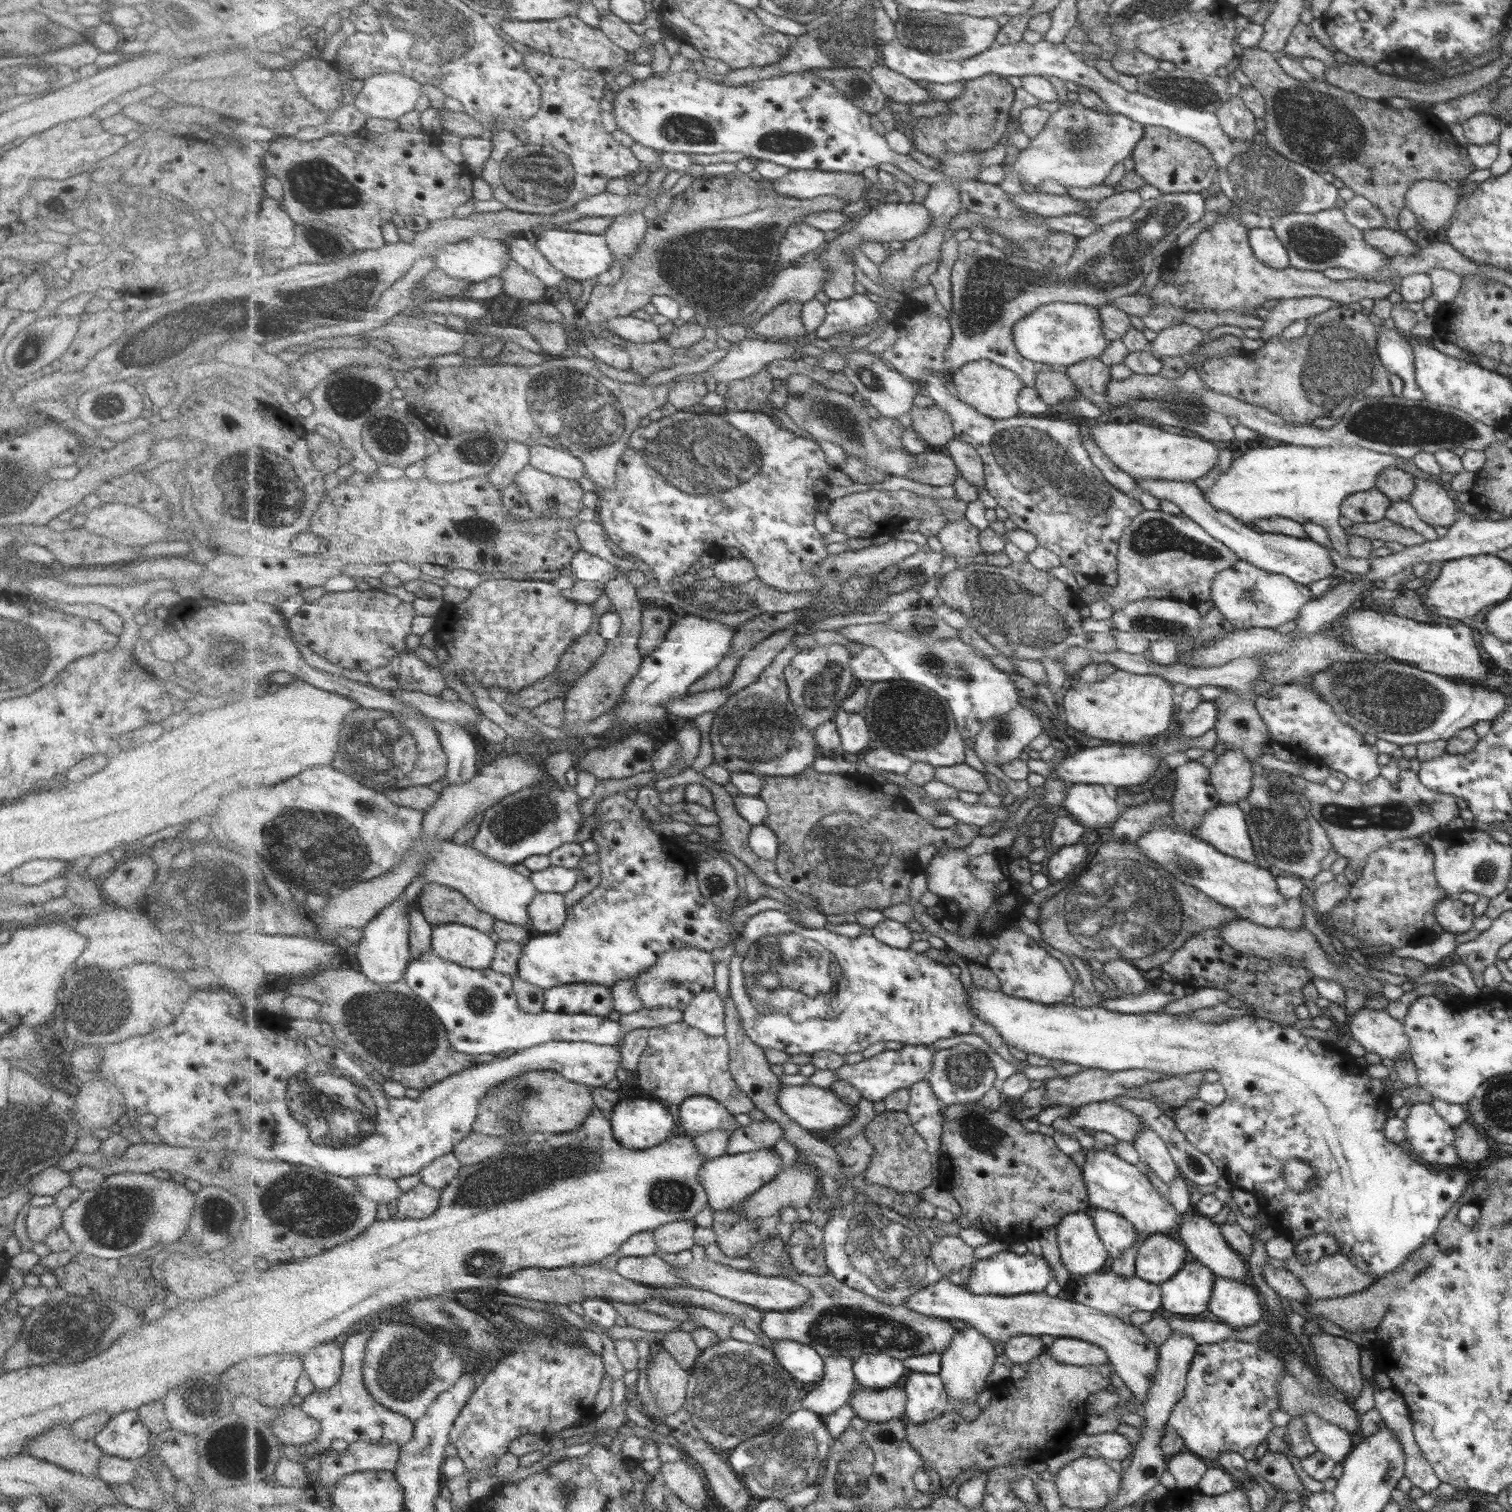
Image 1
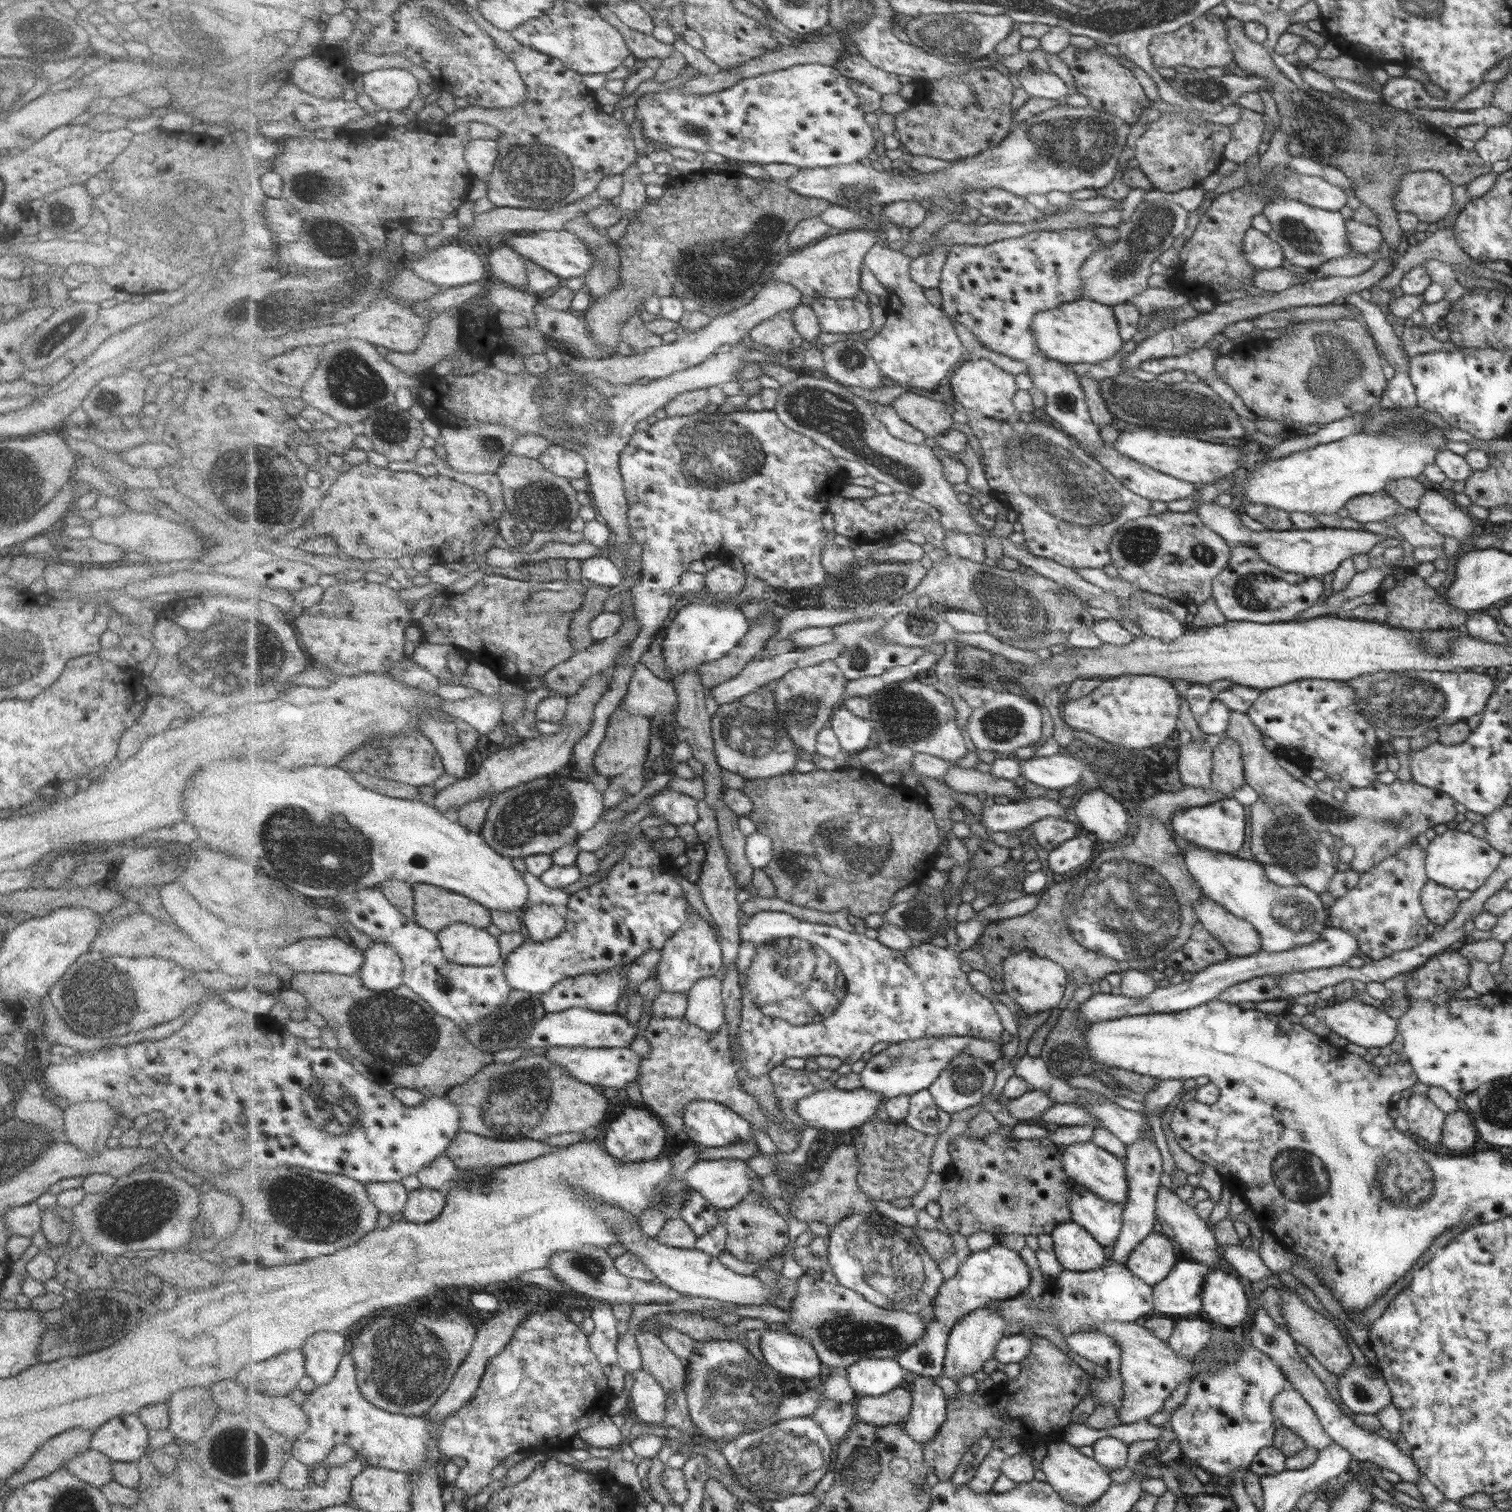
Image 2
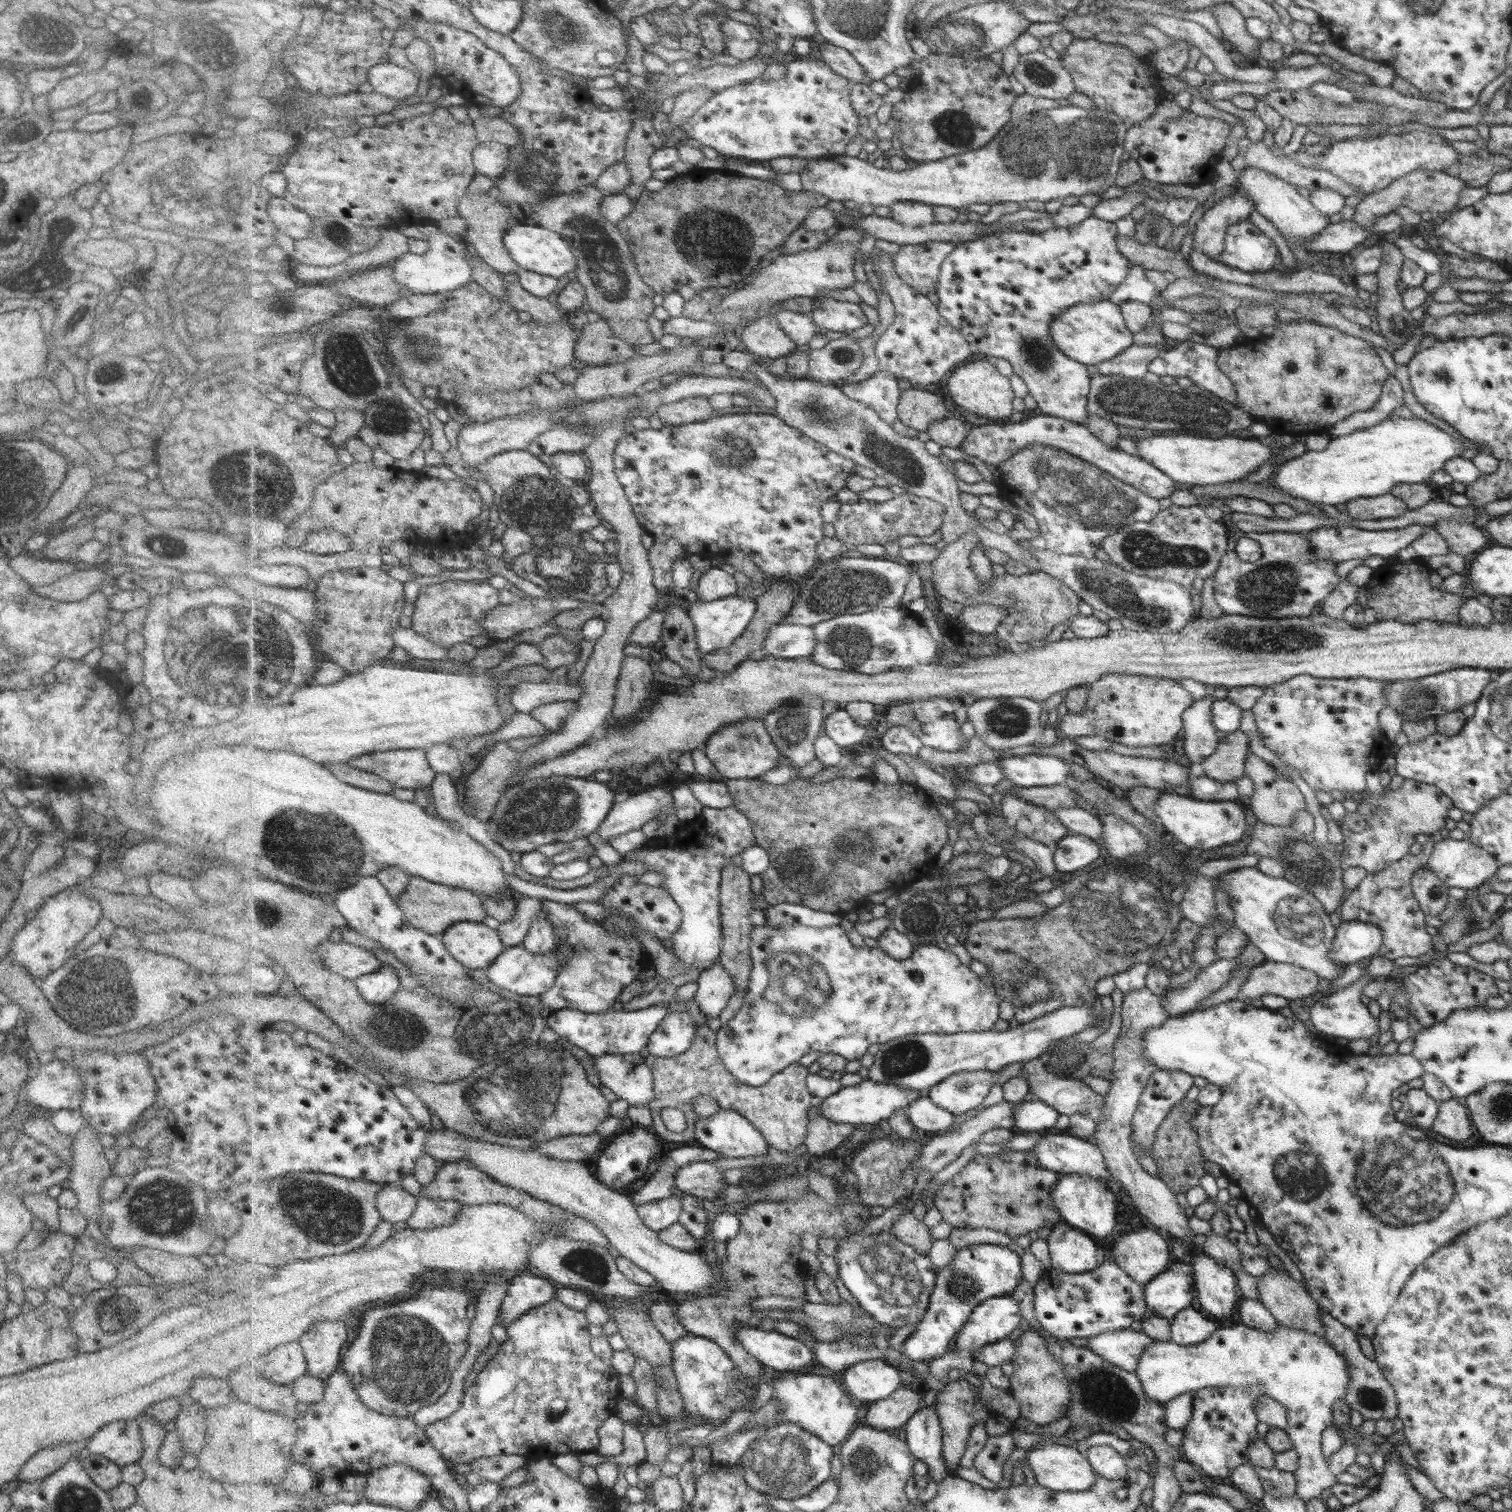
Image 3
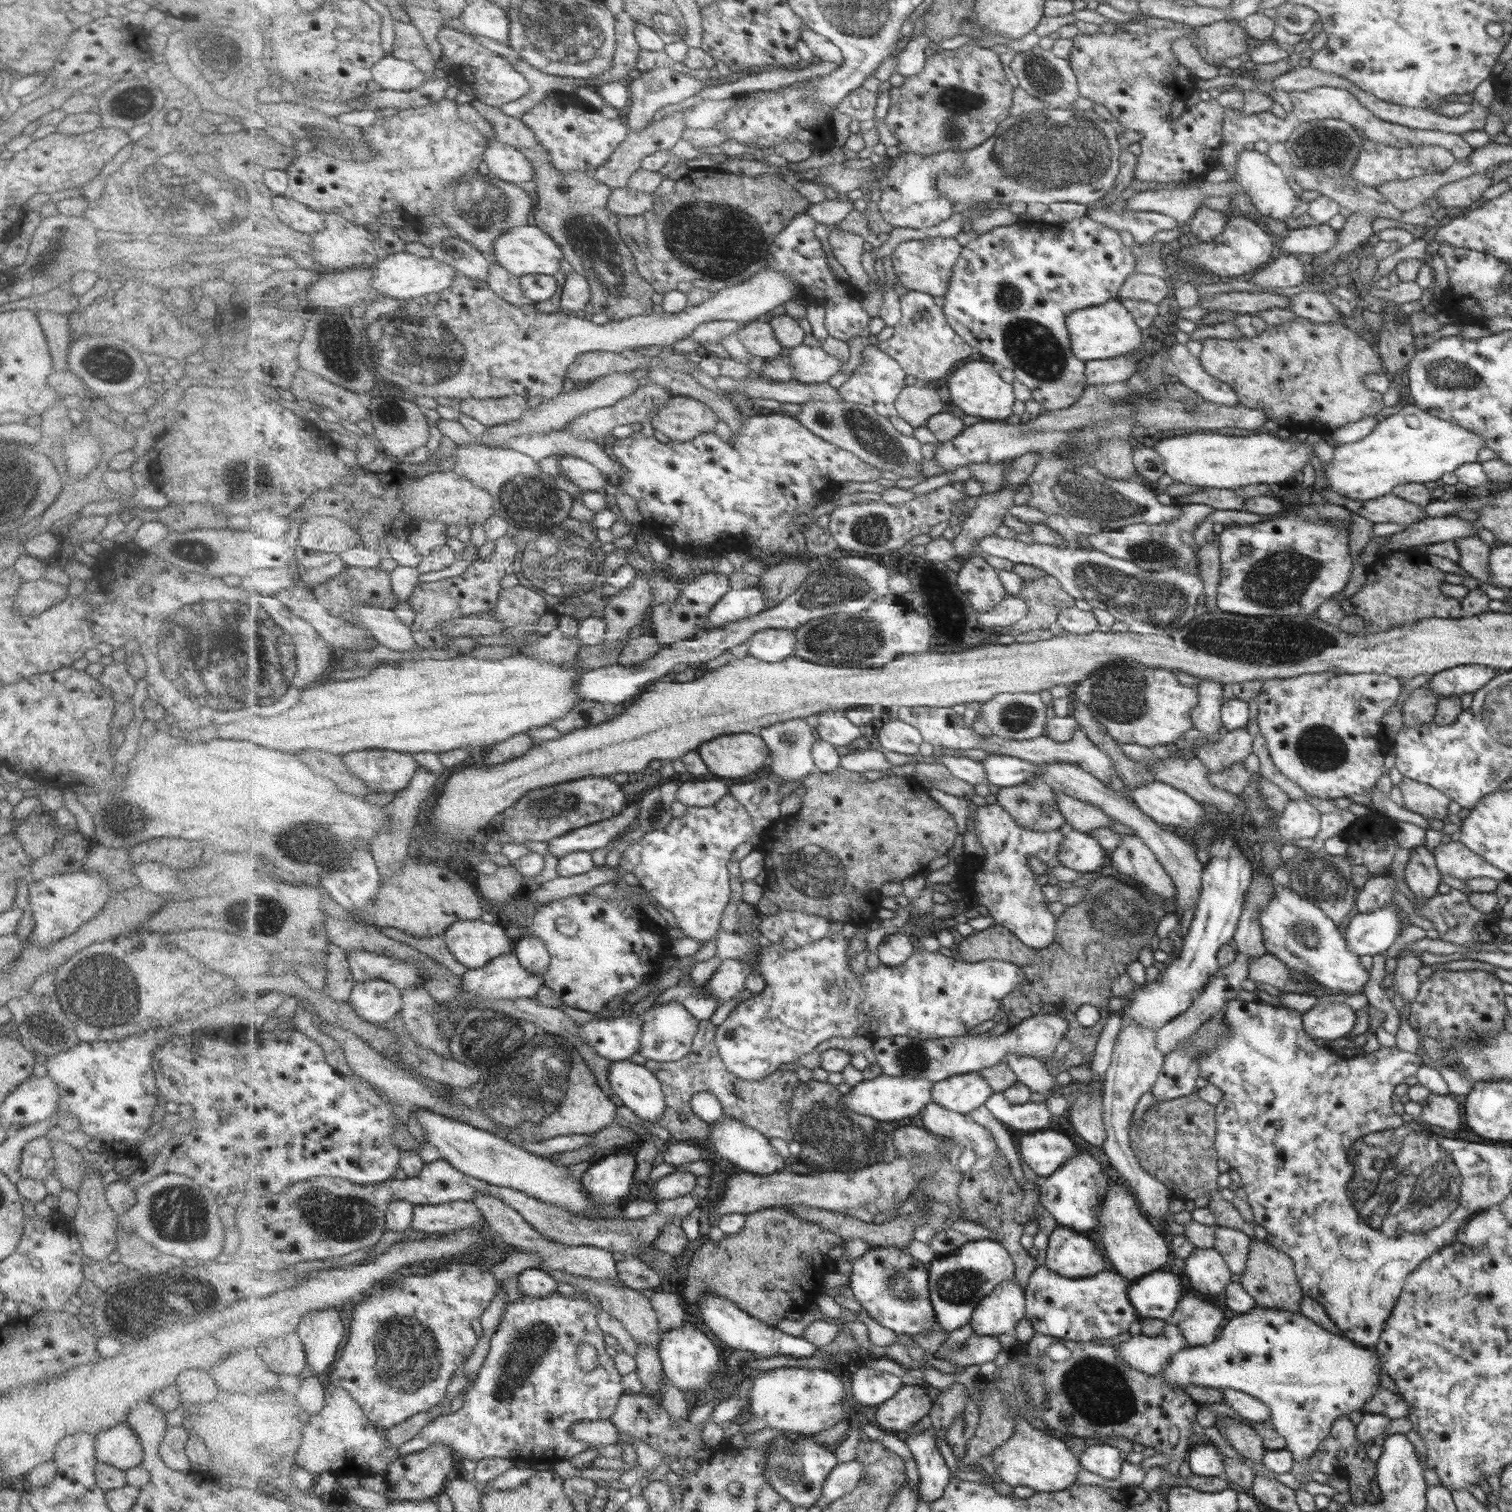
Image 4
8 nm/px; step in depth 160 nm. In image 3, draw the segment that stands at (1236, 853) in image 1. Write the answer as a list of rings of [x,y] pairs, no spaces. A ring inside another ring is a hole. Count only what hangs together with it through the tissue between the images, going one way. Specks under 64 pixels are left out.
[[[1163,791],[1160,794],[1160,800],[1156,802],[1156,817],[1159,826],[1166,832],[1166,835],[1176,841],[1182,848],[1219,848],[1223,844],[1235,843],[1244,834],[1246,830],[1246,818],[1242,808],[1234,801],[1202,801],[1188,798],[1181,791]]]

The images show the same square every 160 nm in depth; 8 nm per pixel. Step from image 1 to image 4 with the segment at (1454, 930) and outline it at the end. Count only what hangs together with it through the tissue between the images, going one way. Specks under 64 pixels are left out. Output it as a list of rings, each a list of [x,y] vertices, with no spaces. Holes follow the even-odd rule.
[[[1426,845],[1415,846],[1410,849],[1410,860],[1406,864],[1406,884],[1416,898],[1425,901],[1434,897],[1438,884],[1442,884],[1439,868],[1432,852],[1428,852]]]

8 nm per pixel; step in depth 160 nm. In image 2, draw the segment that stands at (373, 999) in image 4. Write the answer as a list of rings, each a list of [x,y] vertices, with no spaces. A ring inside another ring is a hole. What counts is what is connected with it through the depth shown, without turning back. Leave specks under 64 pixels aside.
[[[376,940],[375,944],[365,951],[367,961],[364,968],[361,968],[360,975],[370,990],[393,991],[405,984],[405,962],[397,949],[389,944],[390,942],[385,942],[385,940]]]

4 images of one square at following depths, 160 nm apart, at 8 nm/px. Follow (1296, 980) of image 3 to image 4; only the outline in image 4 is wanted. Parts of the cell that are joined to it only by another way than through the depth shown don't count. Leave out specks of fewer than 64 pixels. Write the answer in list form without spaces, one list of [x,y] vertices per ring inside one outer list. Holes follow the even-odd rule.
[[[1266,953],[1249,960],[1249,978],[1254,982],[1264,982],[1286,991],[1290,982],[1290,969],[1274,955]]]

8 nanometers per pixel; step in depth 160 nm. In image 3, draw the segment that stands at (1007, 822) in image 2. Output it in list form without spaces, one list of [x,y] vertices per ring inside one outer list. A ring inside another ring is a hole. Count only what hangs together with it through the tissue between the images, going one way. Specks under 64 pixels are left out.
[[[1072,807],[1070,809],[1059,809],[1052,811],[1054,816],[1068,829],[1068,834],[1082,834],[1088,838],[1095,839],[1100,845],[1103,844],[1103,832],[1101,820],[1092,816],[1090,812]]]

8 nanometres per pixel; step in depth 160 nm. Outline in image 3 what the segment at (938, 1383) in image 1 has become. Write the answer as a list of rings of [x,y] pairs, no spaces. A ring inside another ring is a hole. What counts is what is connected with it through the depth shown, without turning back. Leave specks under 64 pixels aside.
[[[935,1403],[926,1409],[923,1407],[903,1429],[904,1437],[911,1446],[912,1452],[920,1461],[926,1464],[929,1476],[939,1484],[944,1482],[953,1473],[949,1470],[949,1464],[945,1457],[945,1432],[943,1422],[940,1420]]]

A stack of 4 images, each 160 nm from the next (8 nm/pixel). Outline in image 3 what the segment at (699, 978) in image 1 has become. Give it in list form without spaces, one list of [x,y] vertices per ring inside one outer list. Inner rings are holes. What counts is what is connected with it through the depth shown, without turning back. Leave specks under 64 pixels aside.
[[[735,806],[730,808],[716,809],[706,807],[700,819],[683,823],[680,829],[673,835],[663,840],[650,840],[647,845],[635,856],[637,862],[644,862],[650,872],[666,875],[668,879],[661,884],[678,902],[683,910],[684,920],[682,926],[676,931],[672,940],[672,950],[680,957],[681,967],[684,970],[699,968],[703,971],[711,969],[721,960],[725,945],[723,929],[723,883],[724,869],[732,863],[734,856],[742,855],[749,848],[759,844],[759,838],[755,833],[755,826],[751,819],[744,815]]]

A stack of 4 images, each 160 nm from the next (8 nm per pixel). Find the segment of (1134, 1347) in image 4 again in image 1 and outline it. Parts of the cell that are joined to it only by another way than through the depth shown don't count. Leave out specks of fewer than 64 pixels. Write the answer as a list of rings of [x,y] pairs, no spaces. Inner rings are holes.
[[[1056,1338],[1049,1347],[1056,1362],[1074,1366],[1102,1366],[1109,1363],[1107,1352],[1100,1346],[1074,1338]]]

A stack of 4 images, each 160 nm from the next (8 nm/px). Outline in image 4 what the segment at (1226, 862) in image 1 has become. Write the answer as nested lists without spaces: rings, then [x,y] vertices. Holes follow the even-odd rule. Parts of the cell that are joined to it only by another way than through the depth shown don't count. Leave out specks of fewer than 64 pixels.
[[[1275,882],[1271,885],[1275,887],[1273,899],[1259,910],[1267,952],[1279,958],[1289,969],[1305,972],[1324,987],[1346,994],[1362,993],[1370,982],[1370,972],[1360,963],[1359,954],[1349,949],[1337,924],[1315,903],[1302,898],[1291,888]]]

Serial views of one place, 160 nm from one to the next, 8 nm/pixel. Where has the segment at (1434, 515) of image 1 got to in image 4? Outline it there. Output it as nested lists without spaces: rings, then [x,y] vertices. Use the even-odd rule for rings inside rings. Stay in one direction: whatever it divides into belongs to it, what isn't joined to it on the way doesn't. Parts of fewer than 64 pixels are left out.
[[[1478,536],[1468,539],[1464,538],[1454,542],[1461,552],[1460,568],[1465,570],[1469,576],[1476,578],[1476,580],[1491,584],[1489,558],[1492,547],[1480,540]]]

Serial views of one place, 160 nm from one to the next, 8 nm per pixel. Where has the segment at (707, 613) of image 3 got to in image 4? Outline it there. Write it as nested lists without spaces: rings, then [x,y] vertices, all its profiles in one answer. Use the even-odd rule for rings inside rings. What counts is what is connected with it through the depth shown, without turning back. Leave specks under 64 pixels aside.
[[[762,586],[732,589],[712,611],[709,628],[718,628],[743,618],[756,616],[767,610],[765,590]]]

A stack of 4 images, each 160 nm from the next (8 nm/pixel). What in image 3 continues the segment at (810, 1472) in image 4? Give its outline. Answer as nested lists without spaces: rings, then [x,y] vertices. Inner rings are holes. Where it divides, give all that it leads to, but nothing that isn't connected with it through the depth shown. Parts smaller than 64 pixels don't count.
[[[794,1422],[774,1424],[762,1431],[742,1460],[752,1488],[774,1498],[798,1499],[810,1495],[832,1478],[834,1446]]]

